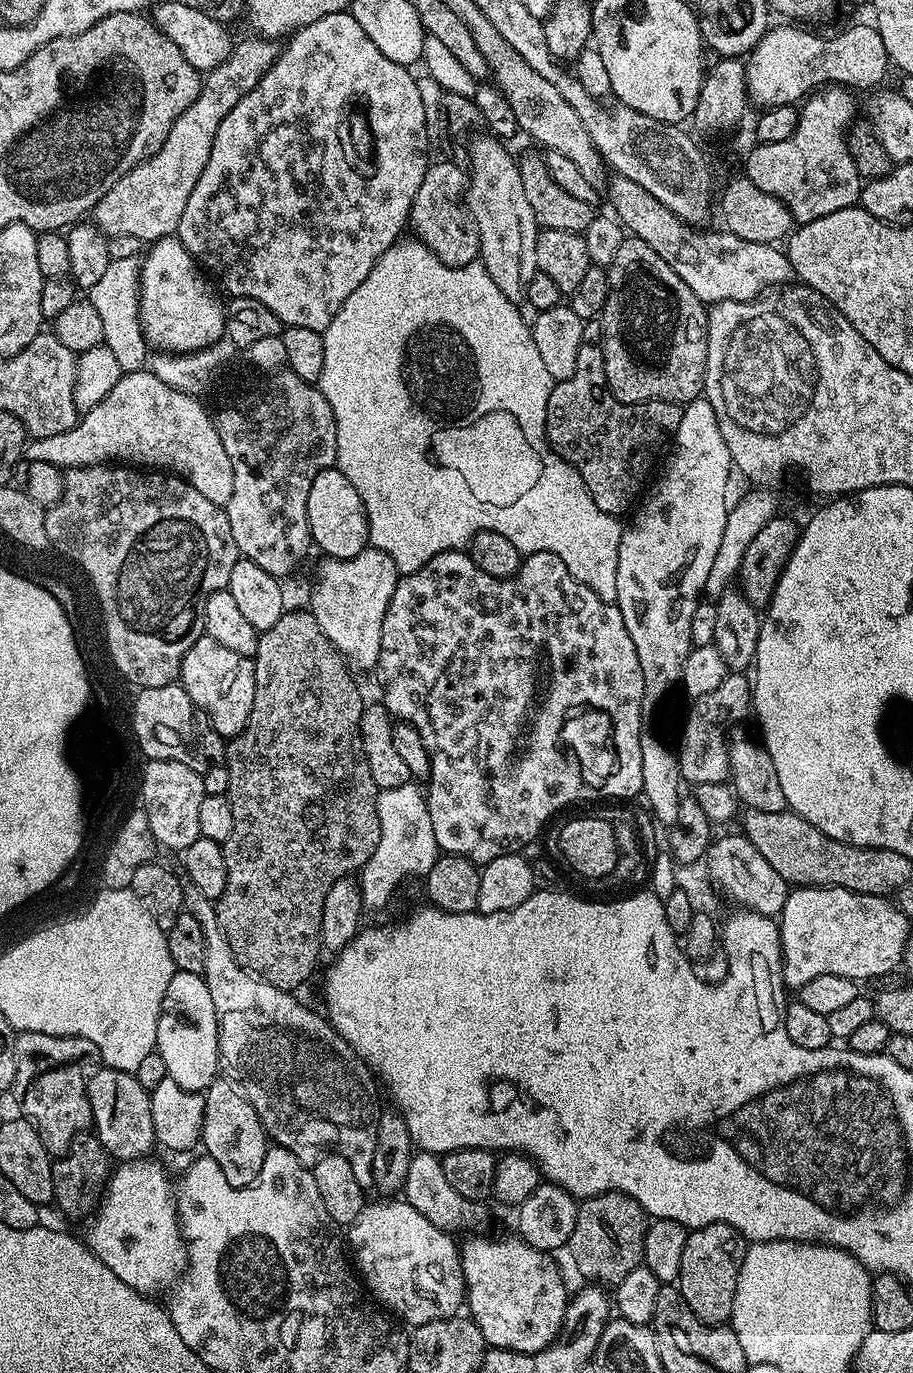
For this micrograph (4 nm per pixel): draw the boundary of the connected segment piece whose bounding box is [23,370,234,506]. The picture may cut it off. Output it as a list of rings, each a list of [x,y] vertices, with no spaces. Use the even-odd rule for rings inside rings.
[[[150,370],[125,372],[114,386],[114,390],[110,390],[110,394],[106,394],[106,398],[102,398],[102,402],[98,402],[98,406],[87,409],[87,411],[77,419],[76,425],[74,425],[71,430],[63,432],[62,434],[54,434],[50,438],[29,439],[24,446],[23,459],[25,461],[50,462],[62,470],[70,468],[90,468],[94,464],[108,464],[109,462],[119,462],[124,466],[139,466],[144,470],[167,470],[169,473],[179,476],[181,480],[188,481],[190,486],[194,486],[194,490],[198,490],[198,494],[204,495],[205,498],[210,498],[210,502],[226,506],[230,502],[230,494],[234,494],[234,466],[230,466],[230,457],[226,455],[226,450],[222,447],[222,438],[218,438],[215,419],[210,415],[210,412],[208,416],[207,410],[199,404],[200,402],[201,401],[195,396],[186,394],[182,390],[174,390],[174,386],[166,386],[166,382],[162,382],[162,378],[158,378]]]

